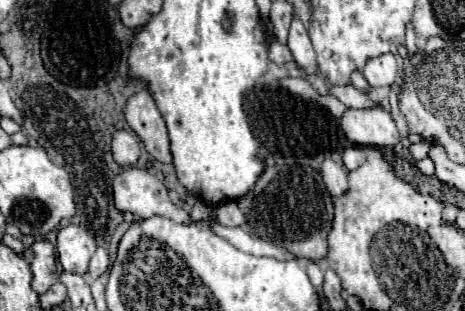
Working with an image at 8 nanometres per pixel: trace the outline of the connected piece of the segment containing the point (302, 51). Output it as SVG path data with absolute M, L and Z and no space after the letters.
M294 17L292 27L290 27L290 35L288 35L288 49L294 57L294 61L310 75L318 73L320 69L316 67L316 53L312 51L312 41L308 37L306 27L300 23L298 17Z

